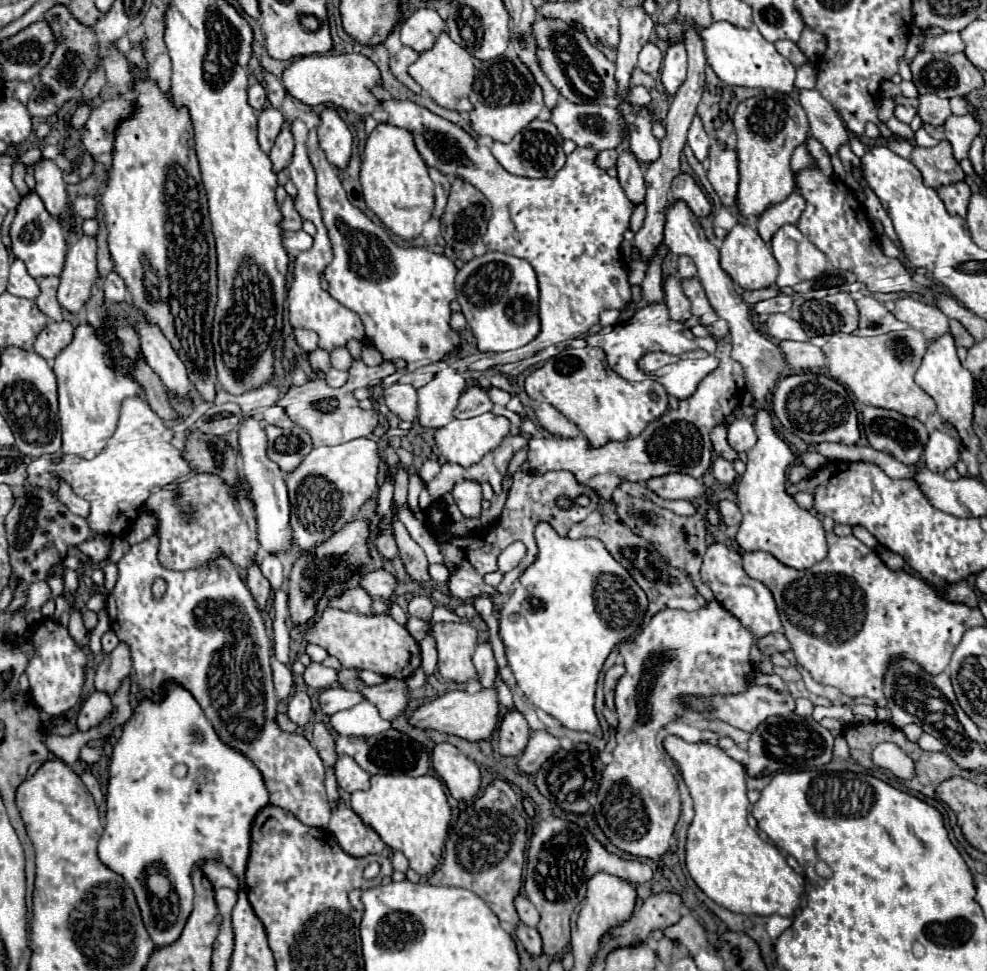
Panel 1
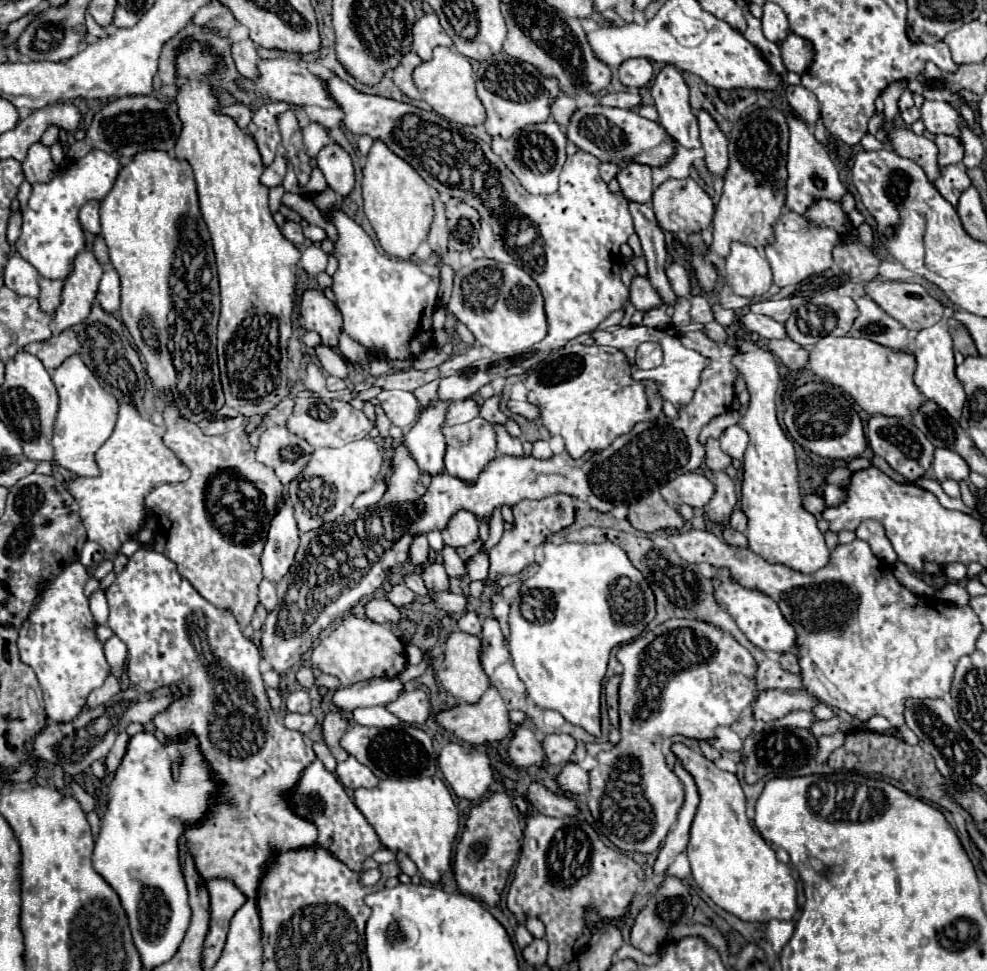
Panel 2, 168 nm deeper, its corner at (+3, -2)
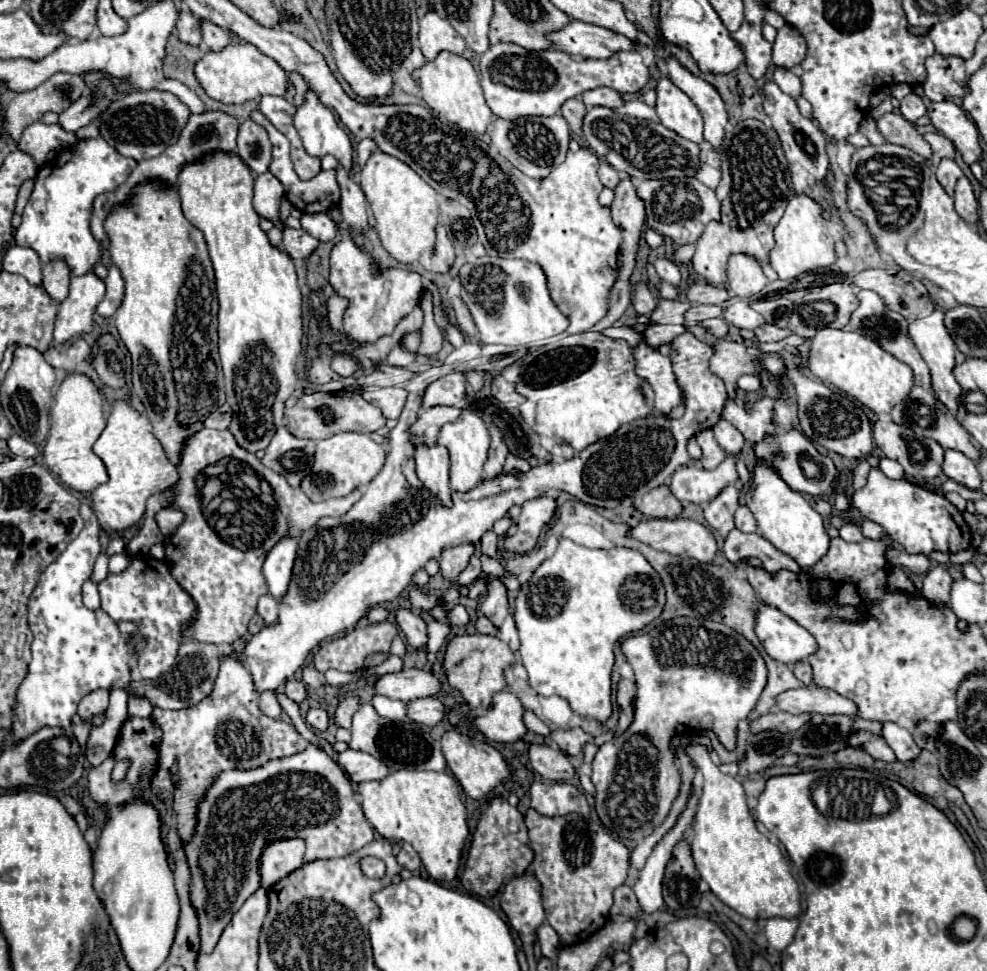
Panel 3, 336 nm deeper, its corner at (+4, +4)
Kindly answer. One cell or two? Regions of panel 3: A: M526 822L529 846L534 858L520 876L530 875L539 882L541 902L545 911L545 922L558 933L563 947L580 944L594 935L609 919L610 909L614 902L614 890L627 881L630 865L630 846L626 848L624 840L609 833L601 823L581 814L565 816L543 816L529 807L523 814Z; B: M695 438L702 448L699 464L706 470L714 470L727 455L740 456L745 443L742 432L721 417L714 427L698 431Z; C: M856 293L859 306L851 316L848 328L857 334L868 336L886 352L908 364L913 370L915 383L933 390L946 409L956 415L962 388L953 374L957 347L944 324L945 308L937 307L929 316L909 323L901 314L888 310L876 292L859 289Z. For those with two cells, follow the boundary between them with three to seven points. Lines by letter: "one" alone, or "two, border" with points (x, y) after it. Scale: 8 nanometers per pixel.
A: one
B: two, border (711, 427), (717, 444), (727, 454)
C: two, border (909, 323), (907, 325), (908, 335), (927, 366), (931, 388)

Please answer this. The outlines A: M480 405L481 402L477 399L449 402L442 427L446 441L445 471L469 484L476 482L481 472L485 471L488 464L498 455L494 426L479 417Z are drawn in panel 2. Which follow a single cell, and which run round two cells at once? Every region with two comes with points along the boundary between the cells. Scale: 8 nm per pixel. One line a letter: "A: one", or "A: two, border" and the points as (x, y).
A: two, border (478, 417), (473, 417), (469, 421), (462, 423), (443, 426)

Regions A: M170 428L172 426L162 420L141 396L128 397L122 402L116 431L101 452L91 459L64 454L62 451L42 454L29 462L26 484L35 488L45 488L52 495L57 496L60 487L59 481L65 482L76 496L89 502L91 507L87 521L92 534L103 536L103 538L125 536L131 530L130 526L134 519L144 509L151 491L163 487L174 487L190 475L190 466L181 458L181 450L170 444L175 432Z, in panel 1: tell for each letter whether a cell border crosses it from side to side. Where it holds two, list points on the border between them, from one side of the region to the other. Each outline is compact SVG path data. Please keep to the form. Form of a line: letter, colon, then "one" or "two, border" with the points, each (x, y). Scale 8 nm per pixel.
A: one

